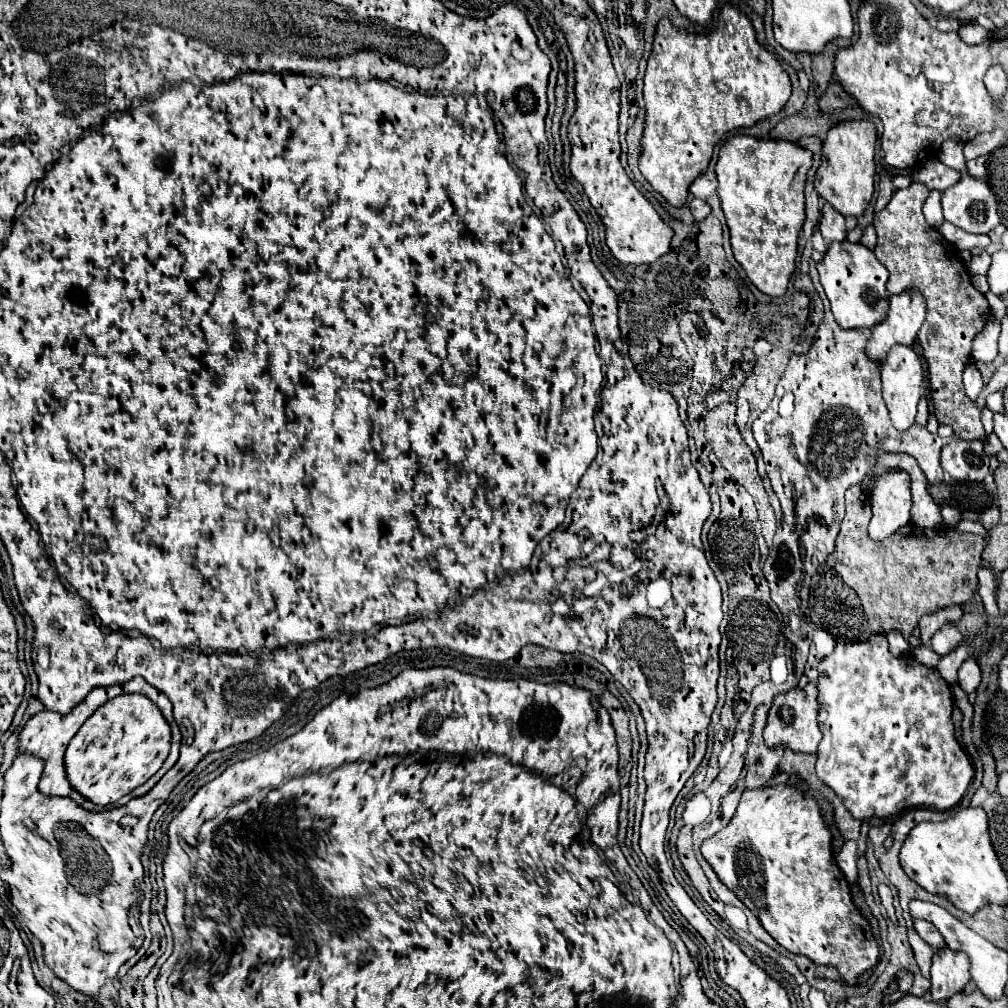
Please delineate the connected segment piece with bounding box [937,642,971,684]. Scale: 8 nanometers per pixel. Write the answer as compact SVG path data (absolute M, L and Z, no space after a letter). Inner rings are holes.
M963 642L961 648L957 648L957 652L951 652L949 656L943 656L943 658L939 660L937 670L939 670L939 674L941 674L949 684L955 684L955 682L957 682L957 670L959 670L959 666L965 662L965 658L969 656L969 652L971 652L971 648Z

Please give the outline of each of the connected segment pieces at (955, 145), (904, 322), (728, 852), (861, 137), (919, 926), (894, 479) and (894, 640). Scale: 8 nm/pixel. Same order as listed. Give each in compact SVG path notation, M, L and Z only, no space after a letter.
M949 138L943 142L941 146L941 152L939 152L939 158L956 170L961 170L961 174L967 172L965 168L965 160L963 160L963 147L964 143L959 138Z
M919 292L889 296L889 310L883 322L869 328L865 354L869 360L881 364L893 344L911 346L925 320L925 300Z
M779 784L745 790L731 822L701 844L701 854L719 880L759 918L767 934L785 950L803 954L815 964L837 968L847 986L857 986L857 978L877 964L877 940L868 920L853 904L849 882L833 860L831 832L823 822L821 808L813 798L803 796L799 788Z
M841 120L823 140L821 166L815 174L815 190L843 216L861 216L873 196L875 140L877 128L871 120Z
M915 920L915 930L917 930L917 934L919 934L929 946L933 946L935 950L945 948L943 936L941 936L941 934L937 932L937 928L933 928L933 924L929 924L927 920Z
M889 472L875 480L871 494L873 518L869 524L869 536L873 540L883 540L905 526L911 510L909 476L905 472Z
M889 632L889 634L887 634L887 640L889 640L889 652L891 652L893 656L903 656L903 654L909 652L909 644L907 644L907 640L905 640L901 634Z

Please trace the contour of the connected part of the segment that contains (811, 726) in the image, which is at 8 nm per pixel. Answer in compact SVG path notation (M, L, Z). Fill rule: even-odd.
M809 682L805 688L793 688L785 694L775 696L763 736L769 746L783 744L795 752L817 752L817 746L821 742L821 732L817 726L817 686Z

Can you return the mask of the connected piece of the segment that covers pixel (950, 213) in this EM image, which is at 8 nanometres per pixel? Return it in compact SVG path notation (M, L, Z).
M965 174L953 188L943 192L941 204L945 220L965 232L987 234L999 224L997 200L987 180Z

